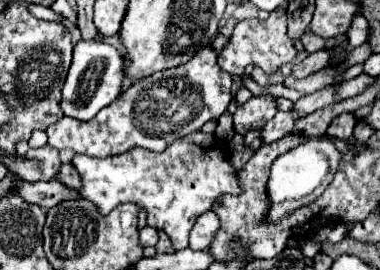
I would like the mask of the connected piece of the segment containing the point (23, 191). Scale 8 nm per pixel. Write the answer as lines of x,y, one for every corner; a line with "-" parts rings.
38,181
38,183
20,183
16,187
16,191
20,191
20,195
28,201
28,203
36,203
44,209
54,207
60,201
66,199
78,199
78,191
66,189
64,185
60,185
60,181

